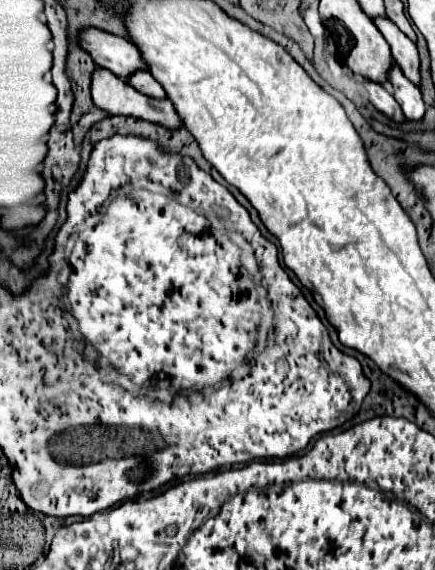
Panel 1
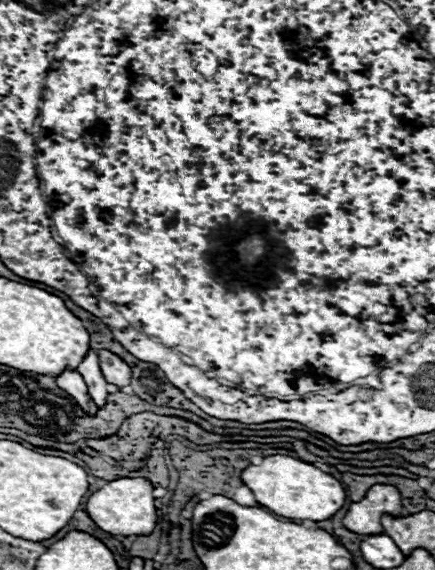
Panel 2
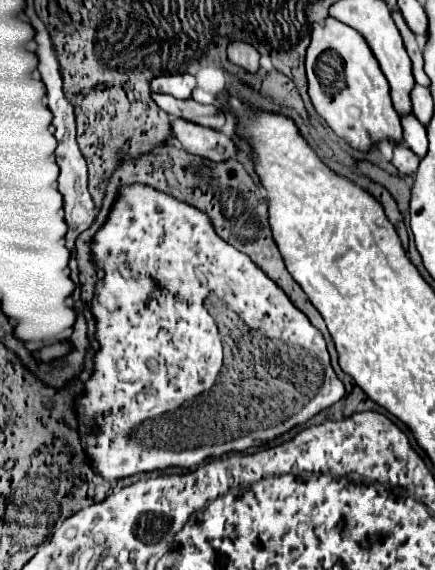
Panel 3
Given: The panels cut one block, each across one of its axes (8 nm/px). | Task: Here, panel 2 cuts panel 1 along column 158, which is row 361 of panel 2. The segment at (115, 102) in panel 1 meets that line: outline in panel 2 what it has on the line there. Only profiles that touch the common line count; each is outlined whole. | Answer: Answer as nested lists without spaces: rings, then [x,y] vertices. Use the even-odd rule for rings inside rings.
[[[100,350],[98,352],[100,358],[100,368],[104,378],[118,386],[118,388],[126,388],[132,382],[132,370],[128,368],[128,364],[124,364],[124,360],[120,360],[120,356],[108,352],[108,350]]]

